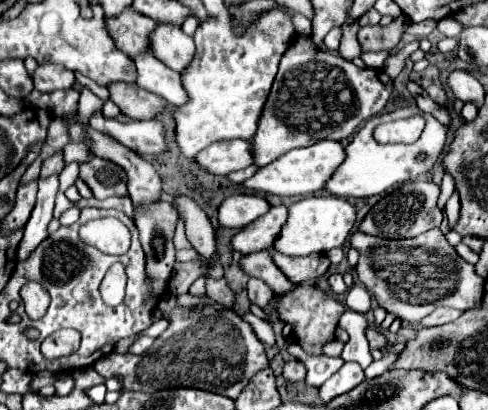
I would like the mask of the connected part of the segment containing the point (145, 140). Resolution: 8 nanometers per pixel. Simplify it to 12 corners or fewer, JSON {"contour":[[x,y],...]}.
{"contour":[[94,112],[90,126],[114,136],[134,152],[168,150],[158,120],[108,120]]}

